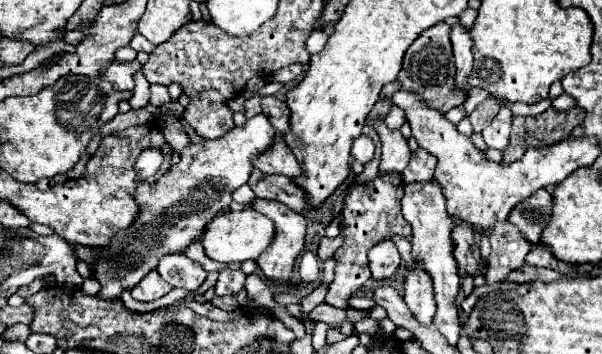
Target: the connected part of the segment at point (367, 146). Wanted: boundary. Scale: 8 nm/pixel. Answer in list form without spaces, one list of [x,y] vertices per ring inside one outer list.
[[[366,136],[356,138],[354,144],[352,144],[352,156],[354,156],[356,160],[360,160],[362,164],[372,162],[374,156],[376,156],[376,146],[374,146],[374,142],[372,142],[370,138],[366,138]]]

